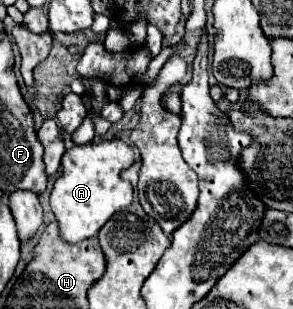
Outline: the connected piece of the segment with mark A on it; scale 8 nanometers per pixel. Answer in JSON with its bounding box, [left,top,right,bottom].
[51,140,135,244]

